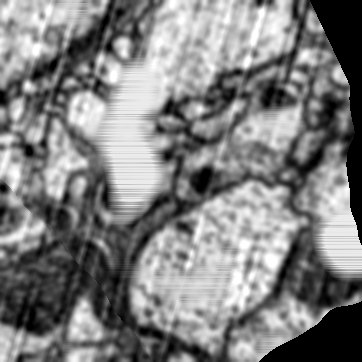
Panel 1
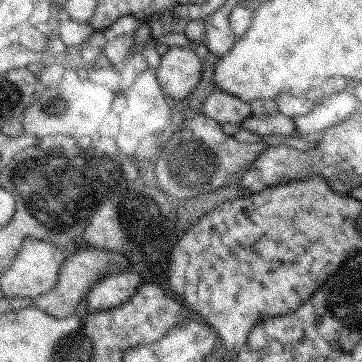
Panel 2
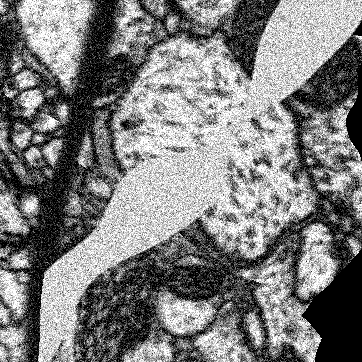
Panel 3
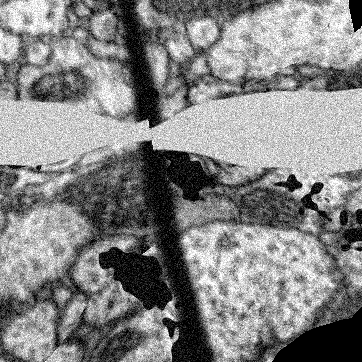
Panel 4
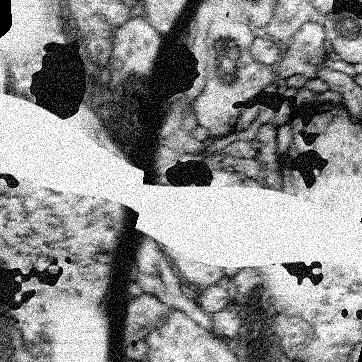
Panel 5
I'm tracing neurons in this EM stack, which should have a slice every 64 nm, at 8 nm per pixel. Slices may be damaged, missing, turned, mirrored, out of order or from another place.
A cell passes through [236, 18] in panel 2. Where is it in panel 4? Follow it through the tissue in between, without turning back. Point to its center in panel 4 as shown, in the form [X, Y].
[201, 32]

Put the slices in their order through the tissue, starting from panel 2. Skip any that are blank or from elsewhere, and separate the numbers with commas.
2, 1, 3, 5, 4

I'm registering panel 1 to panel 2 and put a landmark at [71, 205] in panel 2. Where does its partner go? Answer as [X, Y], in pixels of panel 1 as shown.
[46, 309]

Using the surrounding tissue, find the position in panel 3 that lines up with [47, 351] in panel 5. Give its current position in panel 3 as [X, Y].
[198, 27]

